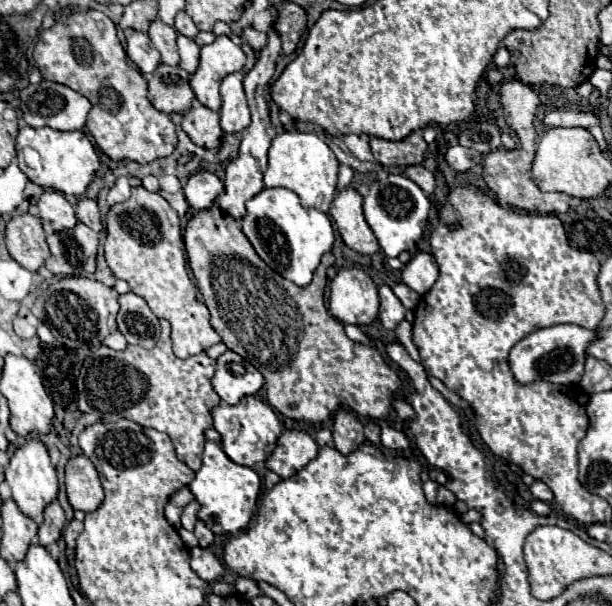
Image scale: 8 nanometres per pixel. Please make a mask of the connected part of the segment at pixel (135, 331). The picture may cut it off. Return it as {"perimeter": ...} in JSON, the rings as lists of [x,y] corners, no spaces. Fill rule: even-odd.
{"perimeter":[[[134,292],[120,296],[118,330],[124,334],[128,344],[142,348],[154,348],[160,336],[158,318],[152,314],[146,300]]]}

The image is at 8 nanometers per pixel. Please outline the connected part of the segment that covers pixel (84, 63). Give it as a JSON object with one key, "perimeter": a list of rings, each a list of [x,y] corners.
{"perimeter":[[[78,10],[62,14],[56,24],[44,30],[34,46],[34,60],[42,72],[44,80],[52,80],[64,84],[82,96],[86,96],[92,104],[88,114],[86,128],[96,140],[98,148],[108,154],[112,160],[134,160],[138,164],[148,164],[156,158],[170,156],[176,148],[176,130],[168,114],[158,112],[148,100],[148,84],[142,74],[128,64],[128,56],[116,36],[116,26],[112,20],[98,10]]]}

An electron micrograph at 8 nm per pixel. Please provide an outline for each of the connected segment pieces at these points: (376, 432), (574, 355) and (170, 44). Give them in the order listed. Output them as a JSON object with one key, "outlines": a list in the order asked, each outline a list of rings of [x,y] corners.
{"outlines":[[[[368,422],[364,426],[364,436],[366,436],[368,442],[372,442],[374,446],[378,446],[380,444],[380,426],[376,422]]],[[[558,324],[550,328],[542,328],[520,340],[510,350],[510,372],[514,372],[514,380],[518,384],[532,384],[534,380],[546,380],[550,384],[560,386],[576,386],[584,372],[586,348],[596,338],[594,330],[586,330],[574,324]]],[[[156,18],[150,24],[148,36],[150,36],[154,48],[160,52],[162,62],[170,64],[170,66],[178,66],[180,56],[178,56],[178,50],[176,50],[176,30],[172,26],[164,24],[160,18]]]]}

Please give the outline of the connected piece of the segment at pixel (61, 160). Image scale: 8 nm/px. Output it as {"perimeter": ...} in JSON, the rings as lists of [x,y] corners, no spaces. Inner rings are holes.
{"perimeter":[[[22,126],[16,138],[16,152],[18,152],[18,166],[34,184],[42,188],[54,188],[58,192],[72,196],[82,196],[88,184],[92,182],[96,170],[100,168],[98,154],[82,130],[58,132],[52,128]],[[26,150],[34,150],[40,156],[40,160],[26,160],[24,156]]]}

